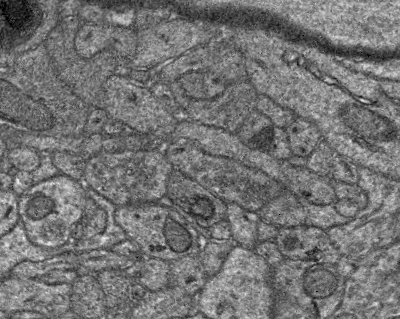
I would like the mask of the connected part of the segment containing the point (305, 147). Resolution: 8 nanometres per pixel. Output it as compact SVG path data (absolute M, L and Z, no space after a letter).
M296 117L286 128L292 155L307 158L322 140L318 127L303 118Z

